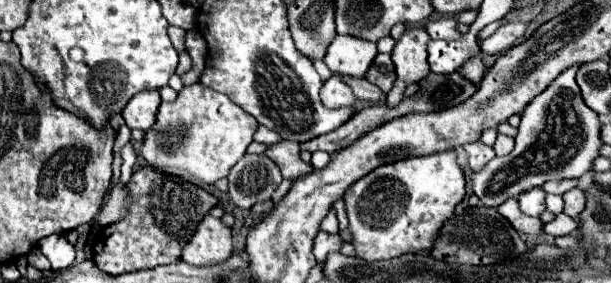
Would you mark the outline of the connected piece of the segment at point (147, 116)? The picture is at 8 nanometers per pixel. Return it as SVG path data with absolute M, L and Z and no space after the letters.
M144 90L126 104L126 110L122 110L122 118L128 124L128 128L148 130L154 124L154 114L158 106L160 106L158 90Z

